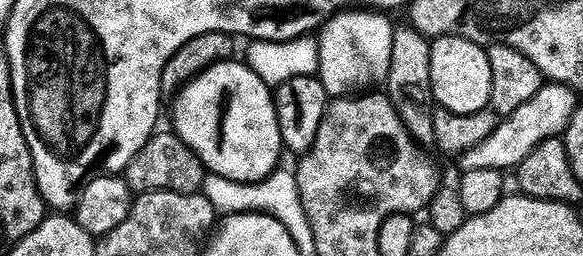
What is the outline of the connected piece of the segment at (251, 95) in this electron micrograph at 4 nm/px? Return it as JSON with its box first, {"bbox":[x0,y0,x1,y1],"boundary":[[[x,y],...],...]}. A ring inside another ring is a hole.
{"bbox":[174,61,284,183],"boundary":[[[228,61],[203,71],[174,96],[175,127],[178,135],[203,162],[210,174],[220,175],[238,183],[259,183],[280,166],[279,154],[284,154],[283,134],[279,128],[279,112],[275,106],[272,88],[246,62]]]}

